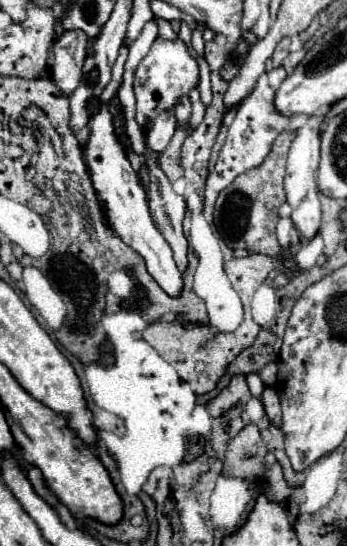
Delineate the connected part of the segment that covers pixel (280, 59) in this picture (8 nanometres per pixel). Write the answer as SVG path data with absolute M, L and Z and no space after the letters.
M284 38L284 42L280 42L280 46L276 46L276 50L272 54L272 62L274 62L276 68L286 64L286 60L288 60L288 46L290 46L288 38Z

